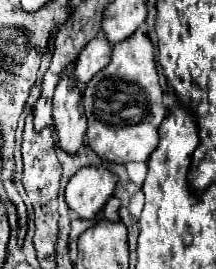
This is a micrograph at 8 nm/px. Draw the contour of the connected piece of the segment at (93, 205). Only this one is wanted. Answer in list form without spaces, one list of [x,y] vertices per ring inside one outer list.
[[[103,166],[81,168],[65,188],[67,206],[83,220],[93,220],[117,186],[117,176]]]

